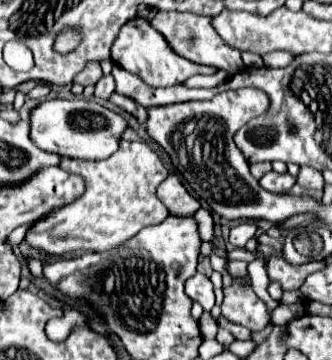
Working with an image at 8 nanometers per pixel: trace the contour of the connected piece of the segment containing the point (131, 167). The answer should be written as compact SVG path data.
M121 141L117 153L105 161L81 161L63 159L61 167L69 173L81 175L89 187L85 197L73 201L61 211L53 211L45 219L39 219L27 233L31 247L39 247L51 255L65 255L71 251L109 251L123 245L137 235L143 227L161 223L169 211L157 197L157 187L167 179L167 169L159 155L145 143Z

